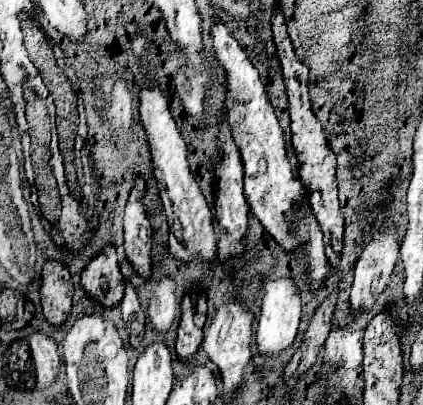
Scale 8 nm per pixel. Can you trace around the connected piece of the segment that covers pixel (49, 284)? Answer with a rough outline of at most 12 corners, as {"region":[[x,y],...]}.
{"region":[[48,259],[40,301],[48,323],[64,323],[74,289],[68,267]]}

